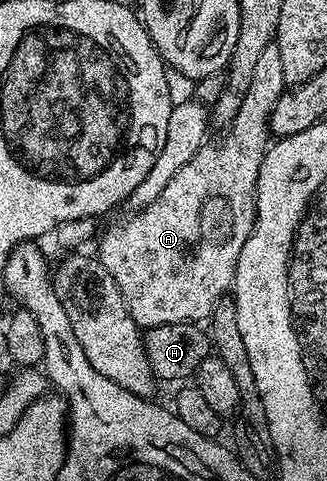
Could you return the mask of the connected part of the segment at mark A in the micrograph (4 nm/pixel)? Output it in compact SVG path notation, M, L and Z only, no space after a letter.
M275 44L263 48L251 75L251 88L247 88L247 96L243 96L243 104L239 104L235 120L228 126L227 132L222 133L225 135L218 142L206 141L199 152L195 152L195 156L191 156L191 160L183 164L175 176L171 176L167 188L163 188L161 195L147 204L147 208L130 213L126 222L100 235L99 257L103 268L111 272L111 280L115 280L119 292L123 292L123 300L138 326L200 323L208 319L217 303L230 293L237 274L239 252L243 252L243 244L247 244L253 235L253 224L257 220L259 168L271 142L269 114L286 89L279 48Z

